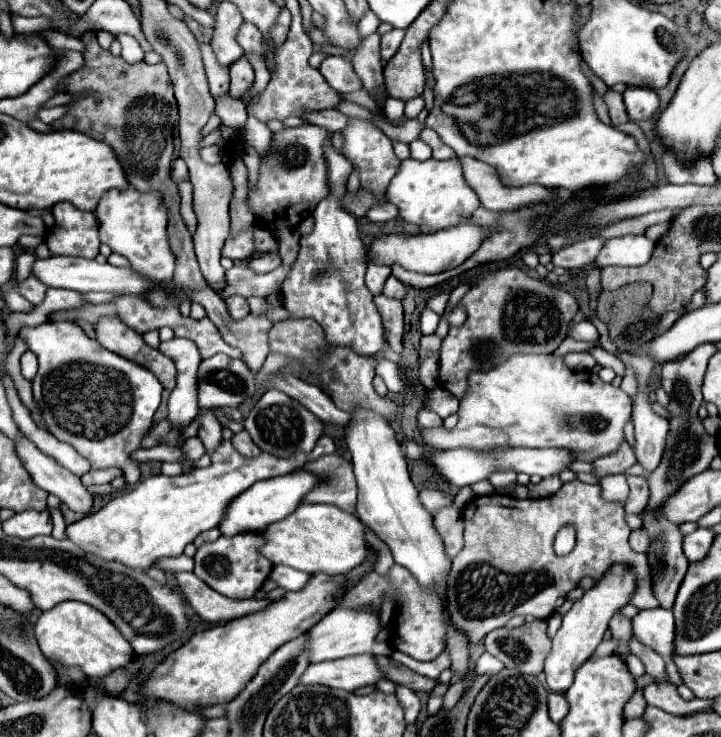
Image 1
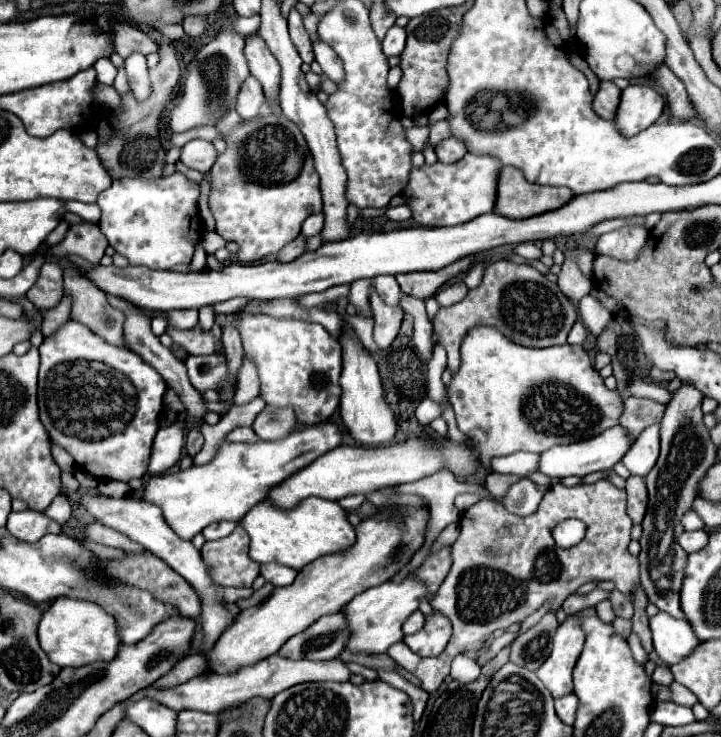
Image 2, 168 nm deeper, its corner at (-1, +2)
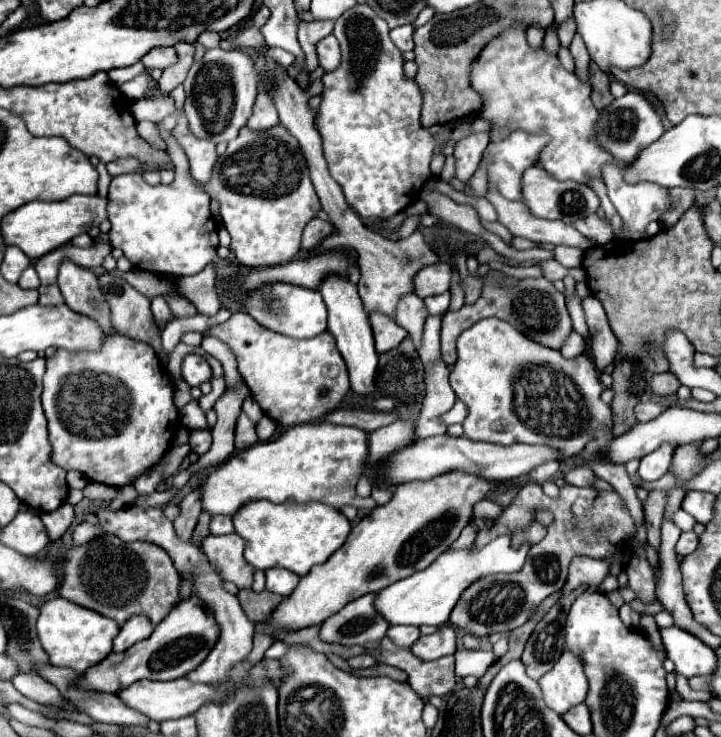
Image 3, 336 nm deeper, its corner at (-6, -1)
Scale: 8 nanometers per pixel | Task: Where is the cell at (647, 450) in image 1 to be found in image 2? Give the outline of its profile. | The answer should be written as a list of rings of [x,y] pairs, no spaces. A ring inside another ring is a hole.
[[[659,424],[647,426],[637,440],[631,444],[629,452],[623,456],[623,464],[631,474],[647,476],[649,470],[655,466],[659,456]]]

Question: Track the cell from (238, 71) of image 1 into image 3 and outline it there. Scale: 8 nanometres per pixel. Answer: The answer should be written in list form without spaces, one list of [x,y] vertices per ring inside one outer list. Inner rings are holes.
[[[258,93],[254,113],[252,113],[250,121],[248,121],[248,127],[252,131],[266,131],[266,129],[270,129],[274,125],[278,125],[278,111],[276,111],[272,99],[266,93]]]

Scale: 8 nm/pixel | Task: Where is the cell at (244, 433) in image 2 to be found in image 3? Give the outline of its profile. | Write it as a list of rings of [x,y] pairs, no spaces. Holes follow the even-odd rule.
[[[240,413],[238,423],[236,423],[236,449],[244,451],[256,443],[258,443],[256,425],[246,417],[246,413]]]

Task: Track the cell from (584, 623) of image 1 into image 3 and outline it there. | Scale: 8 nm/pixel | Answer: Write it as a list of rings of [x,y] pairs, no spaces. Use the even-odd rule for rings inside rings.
[[[564,651],[552,671],[546,673],[538,683],[546,705],[560,717],[568,709],[584,703],[588,693],[588,681],[582,673],[582,663],[572,657],[570,651]]]

